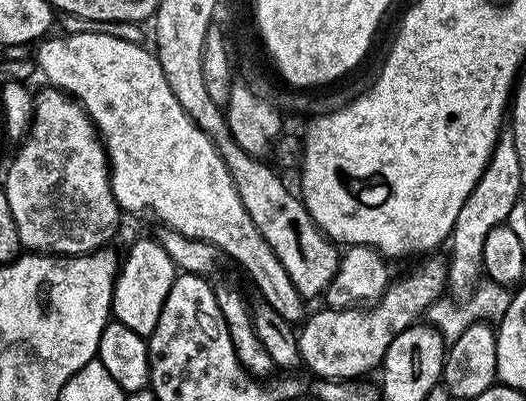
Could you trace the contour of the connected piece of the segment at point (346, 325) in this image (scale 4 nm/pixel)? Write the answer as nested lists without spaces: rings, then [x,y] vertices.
[[[441,255],[422,256],[410,273],[403,274],[398,281],[397,278],[390,280],[385,294],[368,307],[321,307],[313,318],[310,316],[300,326],[297,342],[301,352],[301,365],[309,368],[314,373],[314,378],[327,381],[351,381],[369,375],[365,373],[372,369],[374,372],[384,361],[387,347],[391,347],[395,335],[418,324],[431,305],[442,300],[449,283],[449,267],[444,256],[437,256]]]

